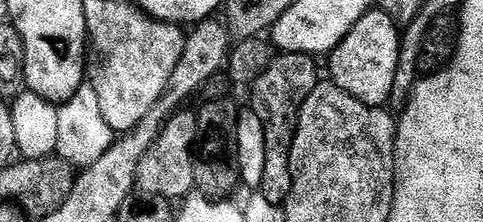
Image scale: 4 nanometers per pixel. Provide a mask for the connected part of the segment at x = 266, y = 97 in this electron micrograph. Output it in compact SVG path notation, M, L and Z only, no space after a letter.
M277 54L258 76L255 86L250 91L252 92L250 110L258 117L258 121L262 121L266 137L266 169L262 176L262 185L258 188L258 195L272 203L283 205L290 197L292 178L288 148L292 146L296 118L300 115L306 97L310 97L318 82L316 63L317 60L311 55Z

